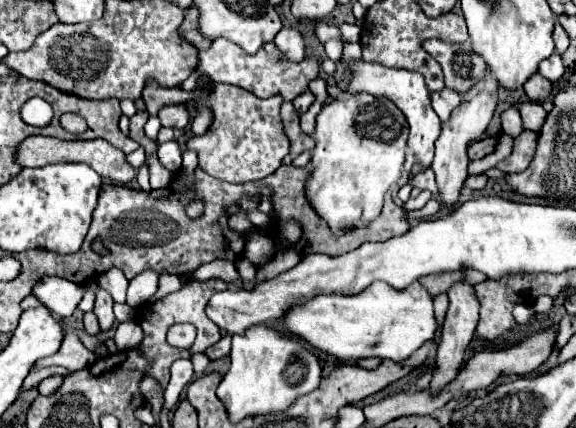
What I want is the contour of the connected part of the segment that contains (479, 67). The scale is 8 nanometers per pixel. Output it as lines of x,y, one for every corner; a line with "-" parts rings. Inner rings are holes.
429,39
423,43
423,47
431,53
433,59
441,63
445,85
457,91
459,95
475,87
475,83
479,83
487,73
487,65
483,63
483,59
477,57
465,45
453,45
439,39

